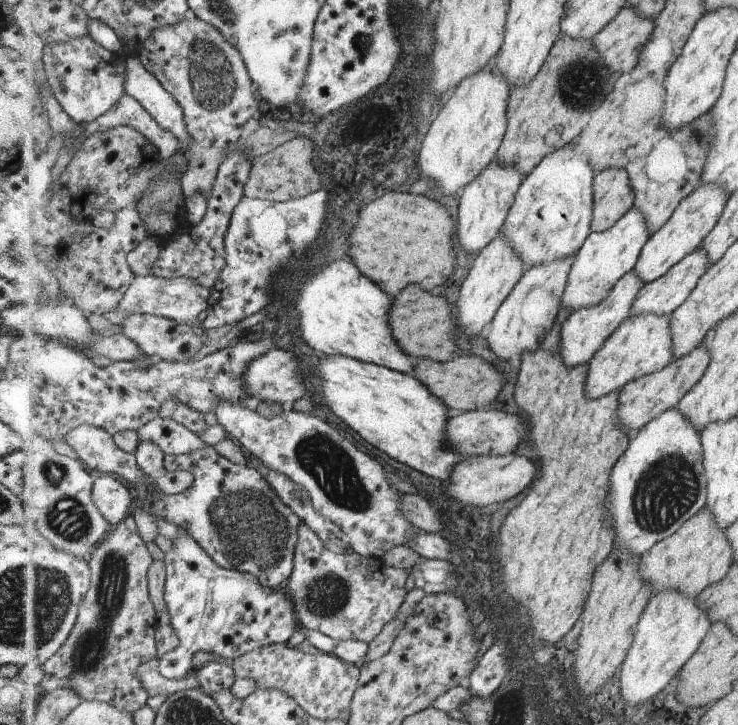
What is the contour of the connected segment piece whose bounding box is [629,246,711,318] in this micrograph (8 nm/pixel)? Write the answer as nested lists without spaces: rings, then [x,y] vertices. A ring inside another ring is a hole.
[[[701,246],[698,250],[695,250],[695,253],[689,254],[689,257],[673,266],[673,269],[665,277],[645,285],[633,302],[629,318],[647,314],[662,316],[675,313],[684,305],[710,268],[711,262]]]

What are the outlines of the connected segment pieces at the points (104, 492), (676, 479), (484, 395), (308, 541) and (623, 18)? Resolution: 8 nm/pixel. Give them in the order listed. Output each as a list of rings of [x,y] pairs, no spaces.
[[[104,474],[97,475],[93,493],[99,511],[112,528],[129,517],[129,508],[133,502],[131,490],[117,478]]]
[[[673,407],[631,438],[628,450],[613,468],[606,508],[612,521],[615,548],[624,549],[637,557],[647,554],[653,546],[676,534],[700,513],[707,506],[707,498],[708,479],[704,472],[701,433],[677,407]]]
[[[458,355],[454,360],[445,363],[421,359],[416,361],[415,366],[411,375],[428,389],[428,393],[439,398],[444,407],[448,407],[453,414],[491,408],[491,402],[499,396],[504,385],[503,377],[505,375],[495,370],[493,361],[486,362],[477,355]]]
[[[305,524],[289,580],[289,598],[302,630],[319,631],[337,642],[356,639],[371,644],[405,602],[409,576],[409,571],[388,566],[381,558],[334,554],[325,549],[321,538]]]
[[[631,7],[621,13],[592,41],[604,66],[615,75],[630,73],[652,37],[655,19],[643,19]]]

